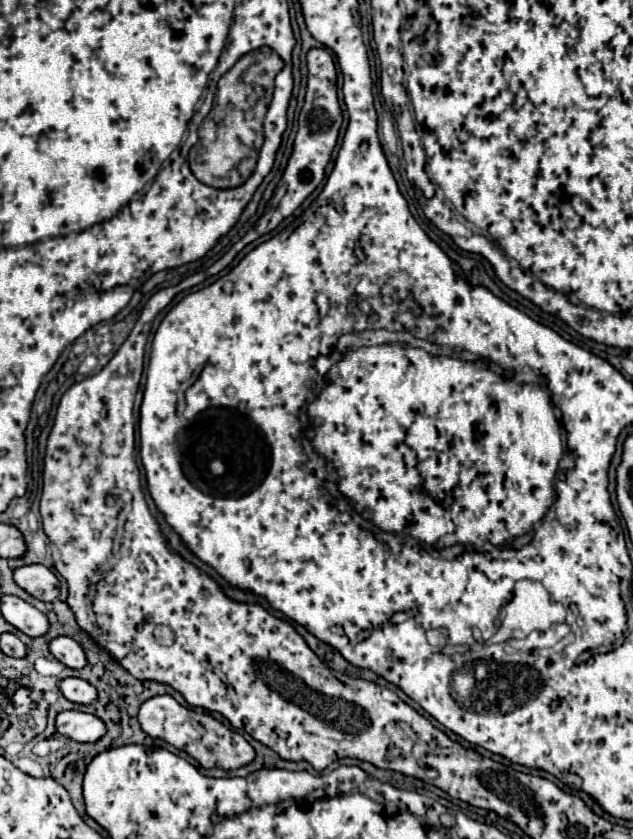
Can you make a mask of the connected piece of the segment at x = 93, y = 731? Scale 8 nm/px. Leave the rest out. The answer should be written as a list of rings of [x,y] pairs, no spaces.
[[[61,711],[55,725],[61,735],[79,743],[95,743],[105,735],[105,723],[95,715],[81,711]]]

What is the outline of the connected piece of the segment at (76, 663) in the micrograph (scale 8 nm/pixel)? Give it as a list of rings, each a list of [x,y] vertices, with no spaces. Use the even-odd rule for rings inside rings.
[[[55,637],[55,639],[49,643],[49,651],[51,651],[53,657],[57,657],[65,667],[71,667],[71,669],[81,669],[81,667],[85,667],[85,663],[87,663],[81,645],[79,645],[77,641],[73,641],[71,637]]]

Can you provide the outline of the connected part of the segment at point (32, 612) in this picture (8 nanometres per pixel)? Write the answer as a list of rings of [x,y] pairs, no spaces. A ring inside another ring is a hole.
[[[3,595],[1,597],[1,613],[7,619],[7,623],[11,623],[15,629],[23,631],[29,637],[45,635],[49,629],[47,617],[19,597]]]

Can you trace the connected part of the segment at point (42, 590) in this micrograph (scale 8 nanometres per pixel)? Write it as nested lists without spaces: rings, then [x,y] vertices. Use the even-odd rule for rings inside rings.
[[[25,565],[13,571],[15,583],[41,601],[55,601],[59,595],[59,579],[45,565]]]

